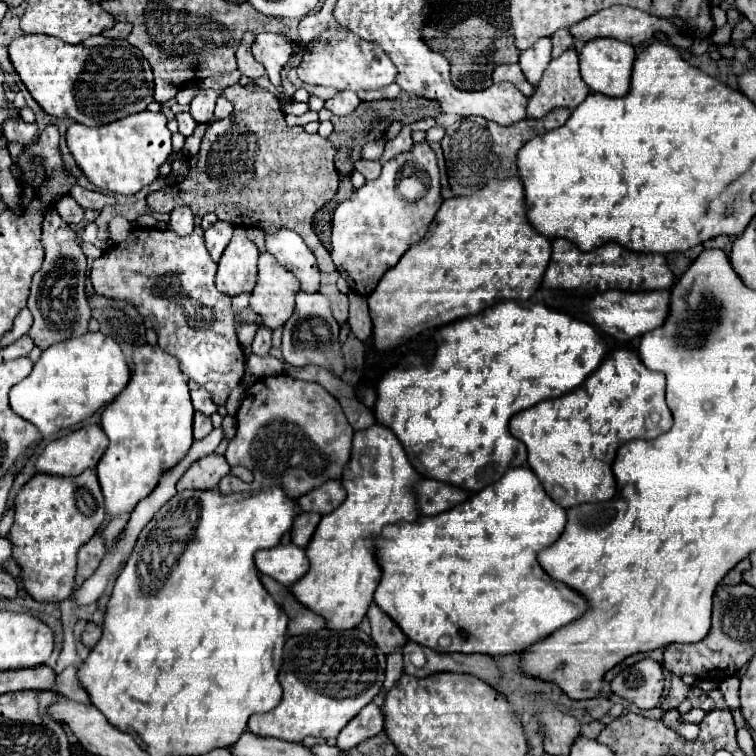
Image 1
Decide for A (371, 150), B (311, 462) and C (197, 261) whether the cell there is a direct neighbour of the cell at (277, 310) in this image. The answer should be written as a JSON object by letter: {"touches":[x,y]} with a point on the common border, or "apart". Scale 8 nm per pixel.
{"A":"apart","B":"apart","C":{"touches":[256,312]}}

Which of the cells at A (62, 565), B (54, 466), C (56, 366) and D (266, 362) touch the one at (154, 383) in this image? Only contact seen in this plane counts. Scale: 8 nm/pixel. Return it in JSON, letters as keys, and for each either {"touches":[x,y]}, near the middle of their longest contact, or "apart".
{"A":{"touches":[101,493]},"B":{"touches":[107,444]},"C":{"touches":[118,395]},"D":"apart"}

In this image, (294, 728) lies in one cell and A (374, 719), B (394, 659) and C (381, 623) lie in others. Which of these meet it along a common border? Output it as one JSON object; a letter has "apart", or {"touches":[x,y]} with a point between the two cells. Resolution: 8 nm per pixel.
{"A":{"touches":[352,717]},"B":{"touches":[384,673]},"C":{"touches":[378,645]}}

